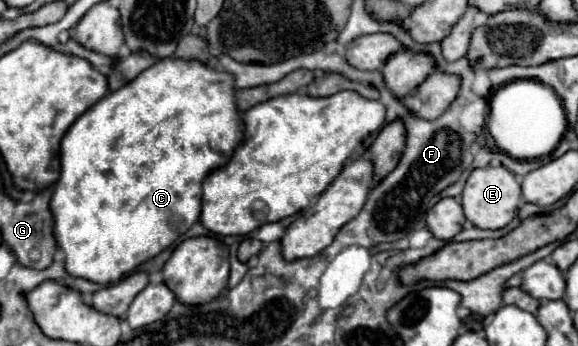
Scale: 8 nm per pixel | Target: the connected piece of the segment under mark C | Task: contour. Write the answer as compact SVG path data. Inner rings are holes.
M182 59L156 61L150 69L142 71L134 81L130 81L124 87L120 87L118 91L102 97L80 119L76 119L76 123L66 131L62 145L60 145L60 179L54 183L52 197L50 197L50 213L54 217L52 233L56 239L56 245L64 251L64 267L66 267L68 275L82 277L82 279L88 279L98 285L110 285L110 283L120 281L124 275L132 273L144 261L162 253L166 247L170 247L200 217L202 199L198 199L198 185L202 185L202 179L210 171L222 167L230 159L230 155L232 155L234 147L240 143L240 139L242 139L242 119L240 119L240 113L238 113L236 101L234 101L232 75L210 69L210 67L202 65L200 61L182 61Z

